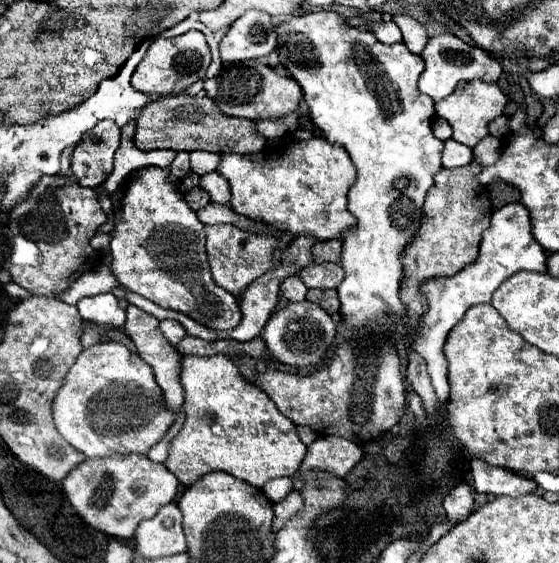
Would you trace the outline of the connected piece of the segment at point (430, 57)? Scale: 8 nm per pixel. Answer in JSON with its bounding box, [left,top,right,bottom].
[418,34,502,102]

